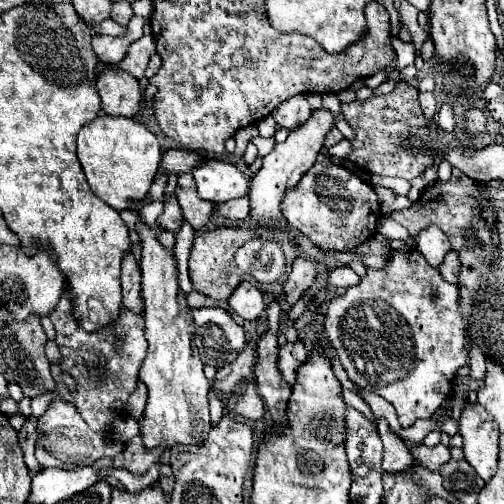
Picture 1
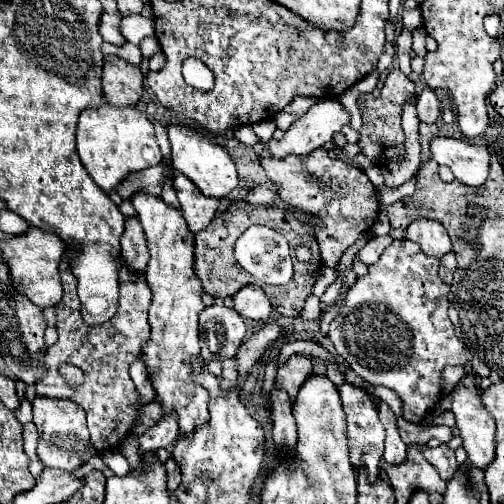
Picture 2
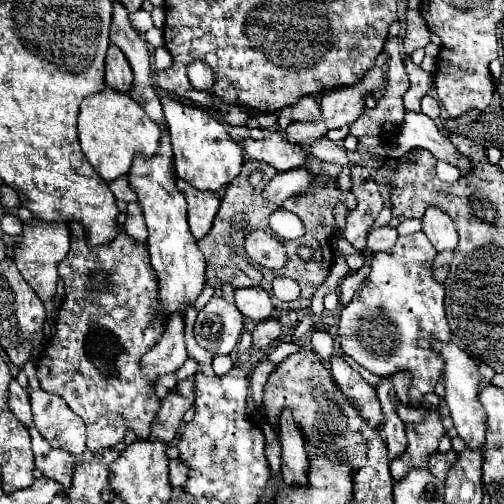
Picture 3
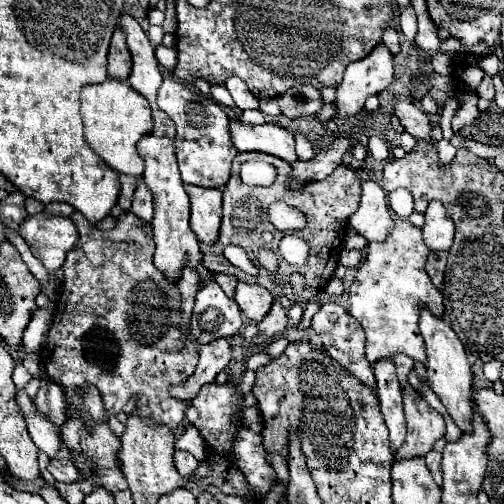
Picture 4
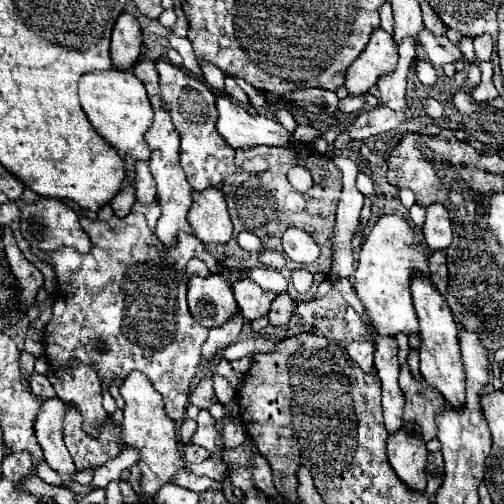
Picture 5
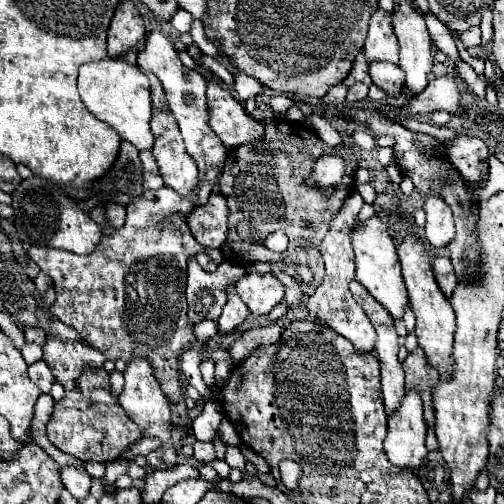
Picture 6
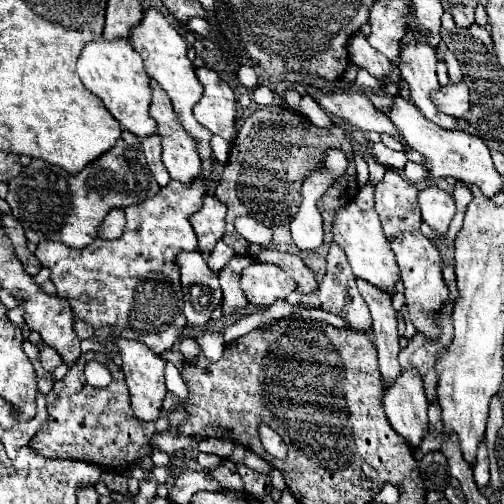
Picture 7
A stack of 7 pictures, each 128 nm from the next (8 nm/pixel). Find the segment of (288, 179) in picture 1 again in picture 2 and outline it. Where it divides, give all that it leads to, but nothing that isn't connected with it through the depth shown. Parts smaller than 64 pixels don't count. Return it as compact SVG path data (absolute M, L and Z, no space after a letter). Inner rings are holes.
M338 98L318 100L284 132L282 140L270 140L270 154L276 158L288 154L310 154L326 142L332 142L334 134L346 124L350 124L350 114Z

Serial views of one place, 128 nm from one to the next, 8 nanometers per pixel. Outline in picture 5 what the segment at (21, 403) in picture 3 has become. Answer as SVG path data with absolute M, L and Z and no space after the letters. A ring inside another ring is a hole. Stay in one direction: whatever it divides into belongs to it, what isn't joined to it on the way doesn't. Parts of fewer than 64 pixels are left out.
M60 398L44 400L34 422L34 430L44 450L44 460L48 462L48 466L56 470L64 482L72 482L76 474L76 466L72 464L72 458L66 452L66 446L62 440L64 410L66 410L66 404Z

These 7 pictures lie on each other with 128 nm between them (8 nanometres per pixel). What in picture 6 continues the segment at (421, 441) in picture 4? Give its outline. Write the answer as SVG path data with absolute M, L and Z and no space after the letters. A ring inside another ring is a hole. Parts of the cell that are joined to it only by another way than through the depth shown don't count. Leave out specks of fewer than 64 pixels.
M416 348L408 354L408 358L402 362L406 372L406 388L414 388L420 392L424 402L424 420L426 424L434 424L434 406L432 406L432 388L440 380L440 374L436 368L432 368L426 360L426 354L422 348Z

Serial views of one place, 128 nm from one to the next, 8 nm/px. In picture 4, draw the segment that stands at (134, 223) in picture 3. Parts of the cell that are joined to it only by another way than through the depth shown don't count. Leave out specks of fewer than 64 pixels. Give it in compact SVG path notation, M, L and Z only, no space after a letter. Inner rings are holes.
M138 176L138 188L134 192L134 202L132 202L132 208L130 212L134 212L136 216L140 216L140 220L144 222L150 222L152 220L152 192L148 192L148 186L144 186L144 178Z

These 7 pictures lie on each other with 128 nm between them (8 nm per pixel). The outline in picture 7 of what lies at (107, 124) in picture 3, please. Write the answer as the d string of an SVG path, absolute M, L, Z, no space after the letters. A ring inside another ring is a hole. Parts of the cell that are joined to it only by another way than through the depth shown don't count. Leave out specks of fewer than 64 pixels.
M100 38L88 42L78 58L78 76L84 86L102 100L102 104L112 112L112 116L120 122L124 130L130 130L138 138L146 138L156 132L156 122L150 118L148 112L152 96L148 88L148 74L144 72L140 54L132 48L128 38Z

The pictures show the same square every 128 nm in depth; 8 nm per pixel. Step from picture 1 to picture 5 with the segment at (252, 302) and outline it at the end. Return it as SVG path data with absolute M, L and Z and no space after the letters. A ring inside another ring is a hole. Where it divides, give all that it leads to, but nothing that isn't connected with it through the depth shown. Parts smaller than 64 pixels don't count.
M250 278L236 280L232 284L232 288L234 288L234 298L238 302L238 308L240 308L240 312L244 314L246 320L256 320L260 316L266 316L270 312L274 298L276 298L274 292L262 290Z

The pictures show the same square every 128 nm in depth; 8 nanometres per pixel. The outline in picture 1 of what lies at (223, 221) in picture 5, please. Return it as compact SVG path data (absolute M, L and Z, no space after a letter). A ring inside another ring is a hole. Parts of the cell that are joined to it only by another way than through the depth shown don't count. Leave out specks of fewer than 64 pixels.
M178 174L176 198L178 198L180 208L184 212L184 220L188 220L194 230L200 230L210 220L214 206L216 206L212 202L200 200L192 174Z

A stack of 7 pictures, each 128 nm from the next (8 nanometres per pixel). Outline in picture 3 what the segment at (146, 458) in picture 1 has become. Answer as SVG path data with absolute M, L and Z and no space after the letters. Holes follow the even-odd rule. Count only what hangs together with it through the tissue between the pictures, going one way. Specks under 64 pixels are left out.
M194 376L178 382L176 390L166 394L166 398L162 400L158 418L152 426L150 440L170 442L182 424L182 416L192 406L194 406Z

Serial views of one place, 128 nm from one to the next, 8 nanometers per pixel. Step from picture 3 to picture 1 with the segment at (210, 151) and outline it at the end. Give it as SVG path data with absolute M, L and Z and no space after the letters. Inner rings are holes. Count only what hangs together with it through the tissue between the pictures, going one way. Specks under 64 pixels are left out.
M202 158L192 168L192 176L202 200L226 202L248 194L248 180L244 174L234 164L218 158Z

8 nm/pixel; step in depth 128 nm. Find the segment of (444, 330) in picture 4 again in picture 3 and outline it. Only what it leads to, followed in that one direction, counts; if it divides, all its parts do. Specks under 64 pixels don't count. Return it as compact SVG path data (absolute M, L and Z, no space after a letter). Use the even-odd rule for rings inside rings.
M432 338L432 350L436 350L436 354L444 360L444 400L450 408L450 416L454 420L454 428L458 430L458 436L464 438L466 446L470 448L480 448L484 450L484 432L486 432L486 412L484 408L478 404L478 384L480 384L480 374L478 374L478 366L474 364L474 360L460 348L456 346L452 340L442 342Z

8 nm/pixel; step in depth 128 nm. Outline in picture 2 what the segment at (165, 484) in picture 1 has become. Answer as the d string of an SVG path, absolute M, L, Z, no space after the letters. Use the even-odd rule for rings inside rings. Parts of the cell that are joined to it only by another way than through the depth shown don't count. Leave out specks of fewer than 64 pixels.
M168 458L164 466L168 470L168 490L176 490L180 484L180 466L172 458Z

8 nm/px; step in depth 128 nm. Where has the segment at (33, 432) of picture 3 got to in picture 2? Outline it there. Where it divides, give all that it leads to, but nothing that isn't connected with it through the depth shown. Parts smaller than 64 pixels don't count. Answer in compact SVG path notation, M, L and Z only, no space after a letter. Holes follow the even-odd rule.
M22 398L20 408L18 408L18 412L14 412L14 414L16 414L16 418L18 418L22 424L30 424L30 422L32 422L32 404L30 404L26 398Z

